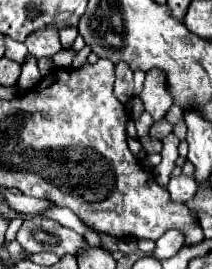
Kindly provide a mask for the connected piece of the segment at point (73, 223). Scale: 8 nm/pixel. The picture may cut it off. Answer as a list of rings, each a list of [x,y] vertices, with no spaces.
[[[54,207],[46,211],[36,213],[36,215],[52,219],[62,226],[76,231],[82,236],[88,231],[95,232],[94,230],[85,226],[80,218],[78,218],[73,211],[69,210],[69,208],[66,207]]]

